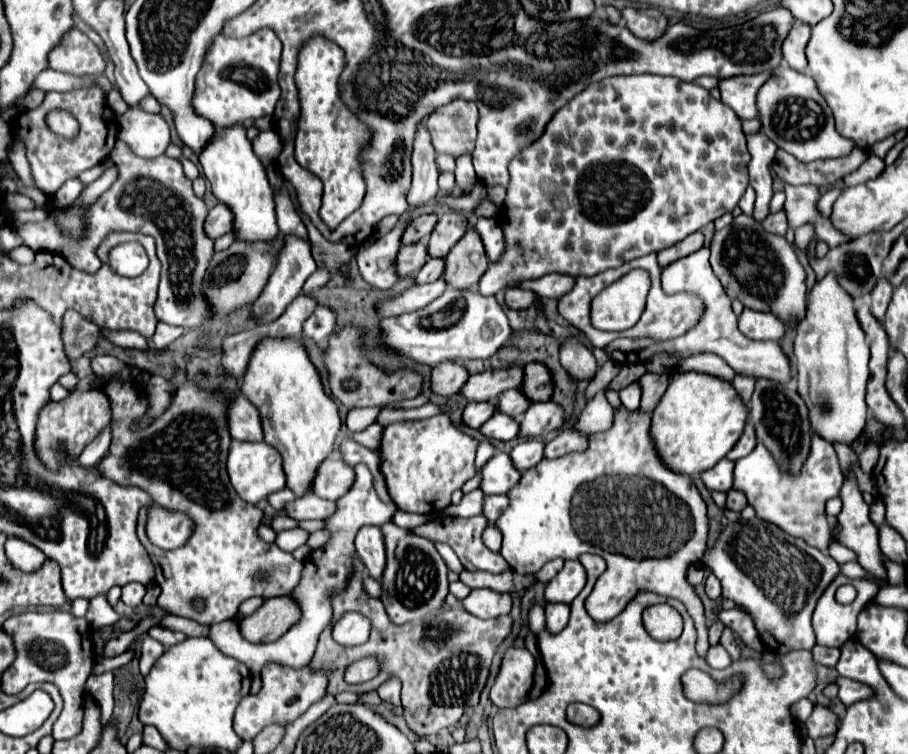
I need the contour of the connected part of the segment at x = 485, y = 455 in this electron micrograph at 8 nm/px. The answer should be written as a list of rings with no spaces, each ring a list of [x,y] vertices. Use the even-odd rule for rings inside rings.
[[[484,440],[479,443],[478,453],[476,453],[476,459],[478,459],[478,470],[484,467],[488,463],[488,459],[492,459],[496,453],[496,447],[488,440]]]

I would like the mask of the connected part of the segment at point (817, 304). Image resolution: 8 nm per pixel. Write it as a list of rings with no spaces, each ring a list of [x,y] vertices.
[[[832,275],[818,281],[808,295],[808,313],[804,321],[800,321],[794,337],[794,367],[798,393],[808,405],[814,433],[828,443],[852,447],[860,439],[868,417],[868,407],[864,403],[868,343],[856,319],[852,299],[836,285],[836,277]]]

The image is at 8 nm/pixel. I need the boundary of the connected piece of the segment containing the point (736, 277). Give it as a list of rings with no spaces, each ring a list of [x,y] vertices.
[[[738,215],[734,221],[716,231],[708,243],[710,265],[730,299],[742,301],[754,311],[772,311],[788,323],[790,317],[804,317],[806,309],[806,273],[798,261],[796,249],[784,237],[764,233],[762,225],[750,215]]]

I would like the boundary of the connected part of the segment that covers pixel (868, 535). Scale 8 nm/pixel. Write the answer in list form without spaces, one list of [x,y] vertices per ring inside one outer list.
[[[846,479],[840,491],[844,503],[838,515],[836,539],[858,555],[858,563],[868,569],[878,579],[886,579],[884,557],[878,549],[878,527],[872,525],[868,517],[868,503],[862,499],[860,489],[854,479]]]

